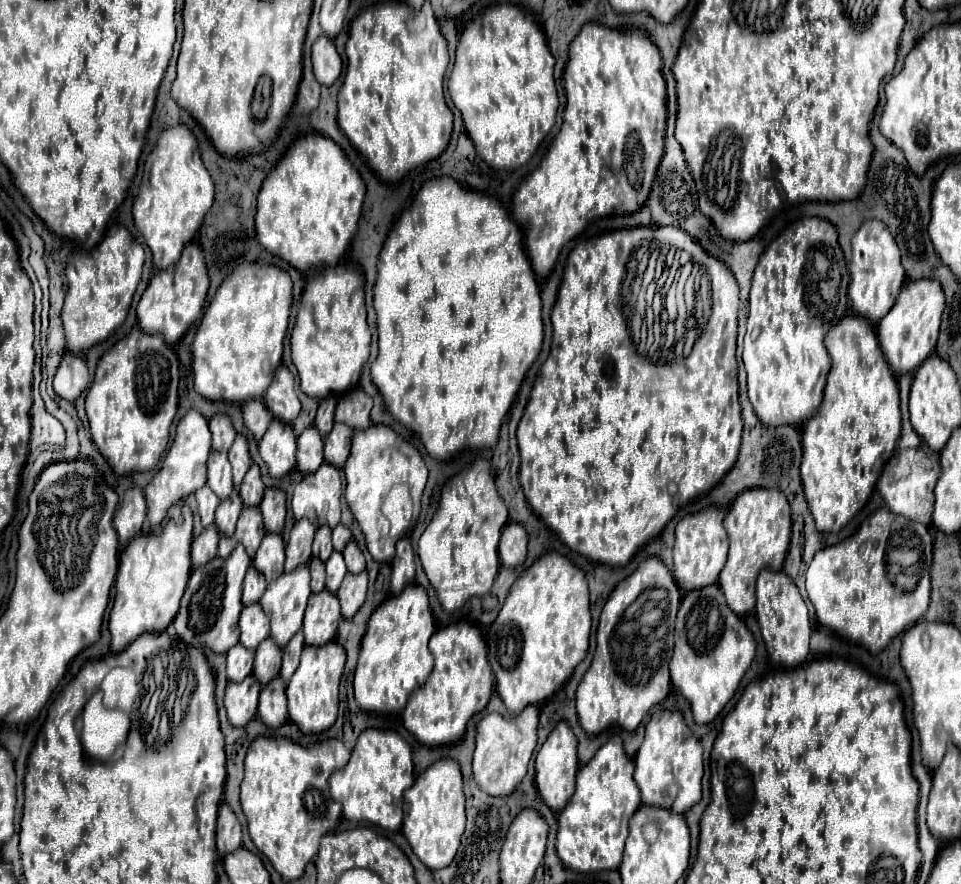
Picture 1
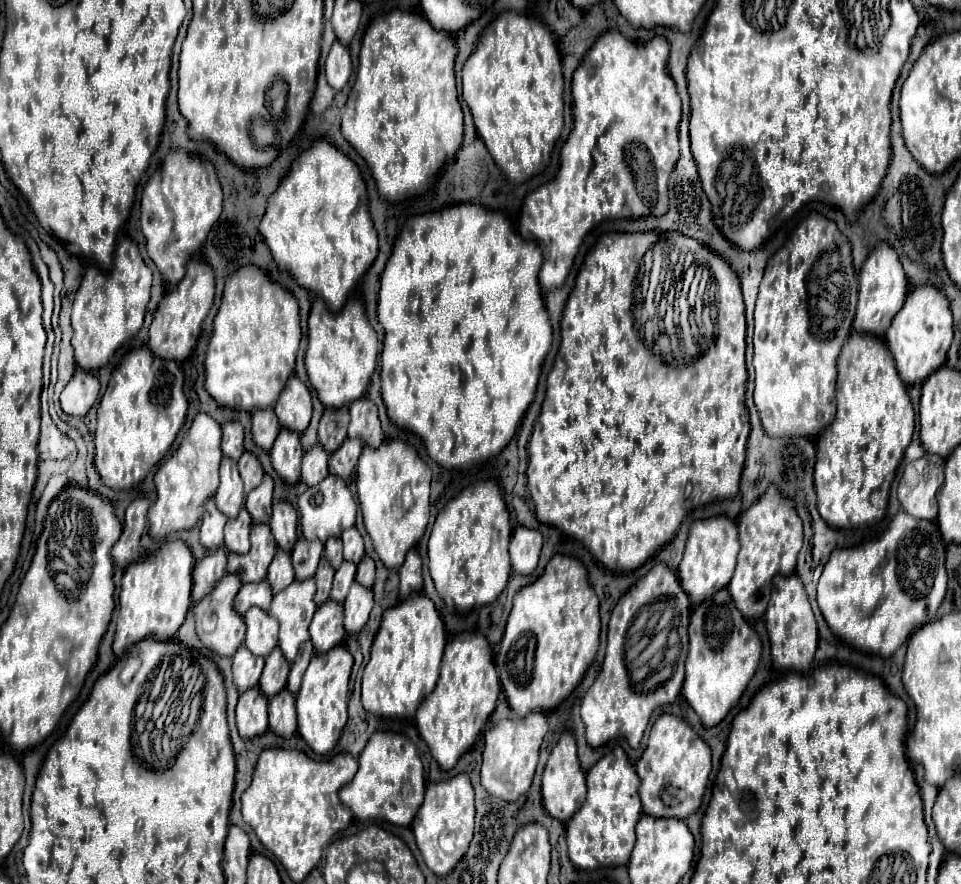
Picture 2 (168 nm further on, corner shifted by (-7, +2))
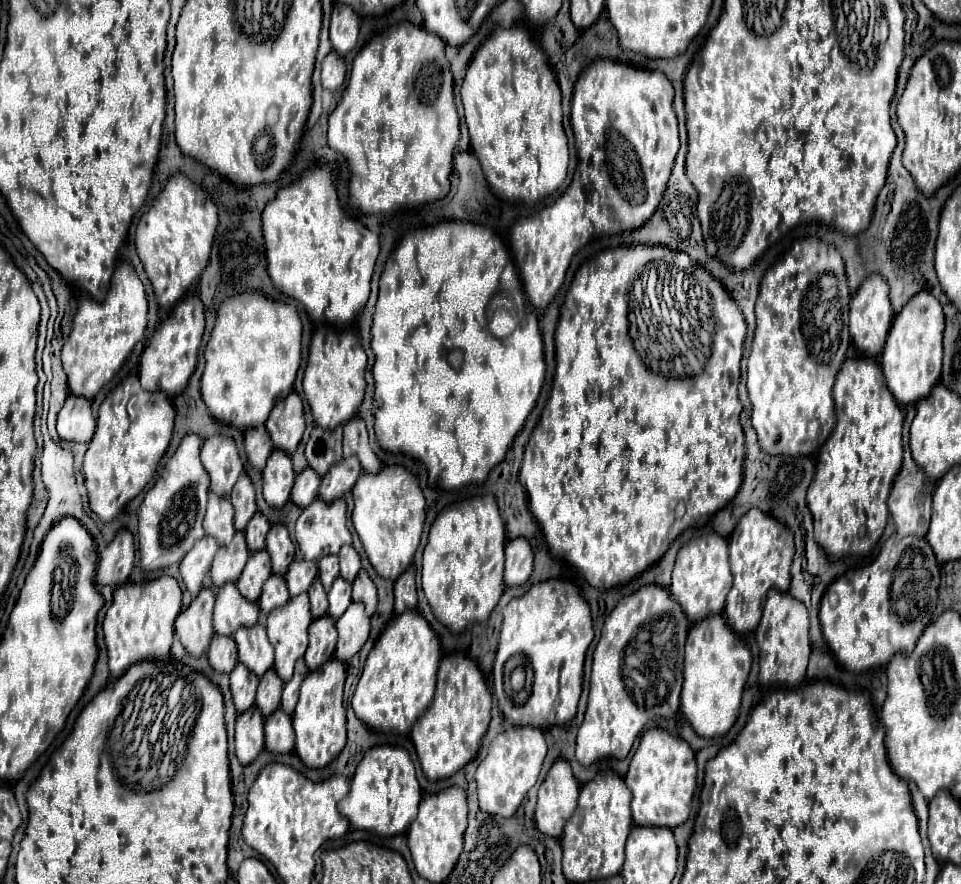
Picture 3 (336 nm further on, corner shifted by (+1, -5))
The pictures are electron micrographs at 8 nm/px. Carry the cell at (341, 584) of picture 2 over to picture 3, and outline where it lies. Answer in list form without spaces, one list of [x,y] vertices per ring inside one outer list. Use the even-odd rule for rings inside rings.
[[[342,577],[334,579],[334,583],[332,583],[330,591],[328,591],[328,615],[332,619],[338,619],[346,611],[348,603],[352,601],[350,591],[352,591],[352,587],[350,587],[348,581],[344,581]]]

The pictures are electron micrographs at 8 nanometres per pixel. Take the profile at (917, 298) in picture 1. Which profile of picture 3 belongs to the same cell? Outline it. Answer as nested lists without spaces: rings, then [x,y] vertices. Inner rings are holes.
[[[926,291],[916,293],[896,315],[880,357],[886,385],[898,403],[916,403],[938,383],[942,371],[942,337],[944,313],[940,303]]]

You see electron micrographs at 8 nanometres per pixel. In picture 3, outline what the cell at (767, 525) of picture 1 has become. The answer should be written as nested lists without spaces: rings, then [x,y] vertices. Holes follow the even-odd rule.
[[[752,509],[738,521],[734,533],[728,537],[728,549],[730,549],[730,571],[734,575],[734,585],[726,597],[724,617],[728,619],[732,631],[750,633],[760,623],[766,593],[770,589],[788,591],[790,587],[794,537],[784,521]]]

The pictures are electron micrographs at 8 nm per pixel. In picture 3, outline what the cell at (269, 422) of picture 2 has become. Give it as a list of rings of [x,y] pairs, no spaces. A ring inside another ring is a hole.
[[[264,425],[258,427],[250,427],[244,431],[244,447],[246,447],[246,455],[250,459],[250,463],[254,467],[264,467],[268,455],[272,453],[272,439],[266,431]]]

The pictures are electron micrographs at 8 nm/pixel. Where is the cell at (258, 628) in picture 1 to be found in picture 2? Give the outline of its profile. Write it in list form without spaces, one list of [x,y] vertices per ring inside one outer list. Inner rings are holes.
[[[250,608],[248,614],[244,616],[244,622],[246,622],[244,644],[248,646],[248,650],[256,656],[268,656],[278,644],[276,620],[260,608]]]

